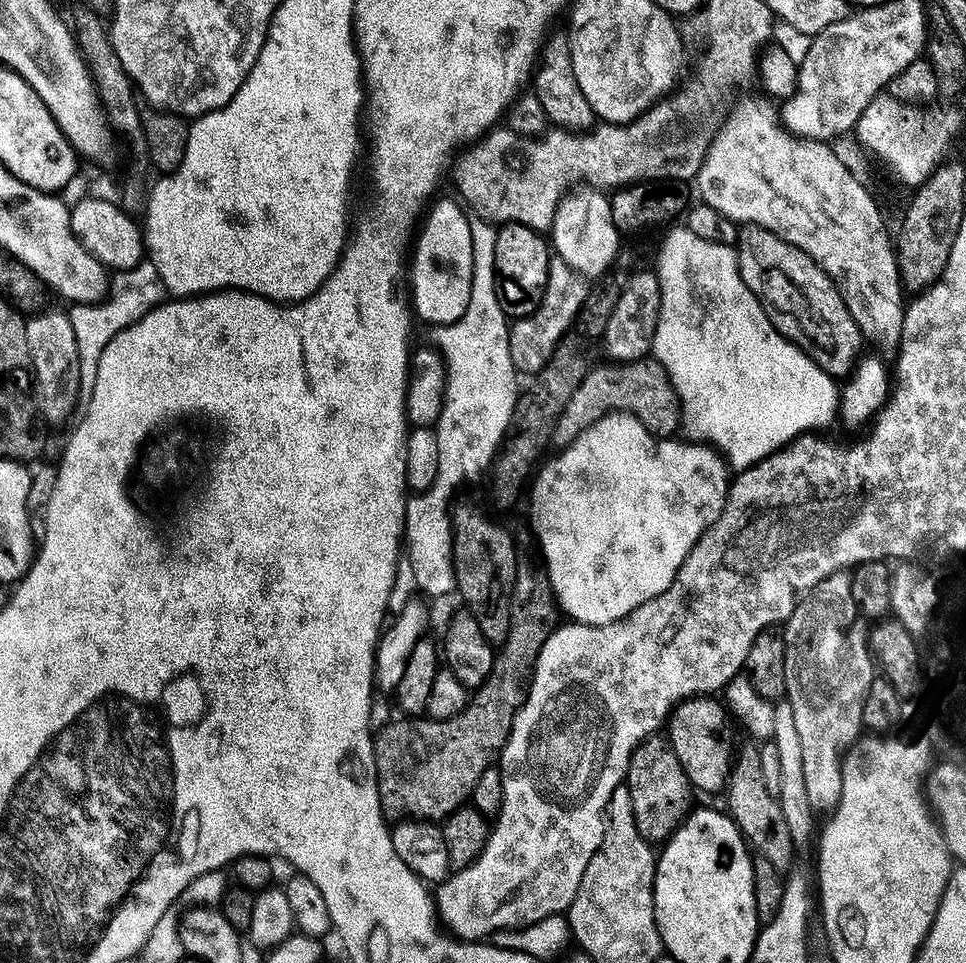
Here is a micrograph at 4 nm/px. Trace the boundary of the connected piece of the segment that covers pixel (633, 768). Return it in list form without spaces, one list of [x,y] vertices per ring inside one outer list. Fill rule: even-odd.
[[[653,734],[635,748],[628,763],[624,786],[630,794],[638,834],[648,843],[665,842],[691,811],[694,789],[686,778],[677,755],[661,735]]]

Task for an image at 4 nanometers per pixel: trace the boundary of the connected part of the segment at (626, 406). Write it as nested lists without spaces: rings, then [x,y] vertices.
[[[645,358],[634,362],[603,362],[589,367],[586,378],[570,394],[560,417],[556,419],[555,439],[567,446],[582,430],[610,412],[627,412],[650,430],[657,430],[664,424],[663,435],[675,437],[682,424],[680,415],[680,395],[674,390],[664,367],[655,358]]]

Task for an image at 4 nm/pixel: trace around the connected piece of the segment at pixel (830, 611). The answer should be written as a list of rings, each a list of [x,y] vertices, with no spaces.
[[[843,570],[815,584],[782,625],[786,646],[786,703],[794,710],[794,723],[802,742],[802,778],[806,780],[806,798],[816,810],[830,810],[840,800],[842,757],[861,735],[863,703],[874,677],[874,657],[868,650],[866,628],[856,624],[856,620],[858,613],[851,598],[851,575]]]

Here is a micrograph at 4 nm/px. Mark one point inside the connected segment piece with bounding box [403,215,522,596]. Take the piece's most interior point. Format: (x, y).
(480, 390)

